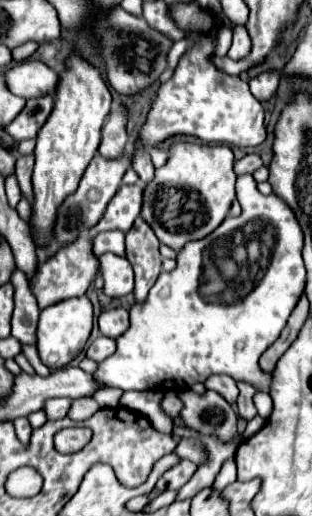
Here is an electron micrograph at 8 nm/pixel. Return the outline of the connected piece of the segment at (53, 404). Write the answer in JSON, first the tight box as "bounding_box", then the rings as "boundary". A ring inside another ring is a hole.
{"bounding_box":[45,397,73,419],"boundary":[[[59,397],[59,399],[49,399],[45,403],[45,411],[47,411],[47,419],[61,419],[69,413],[73,399],[67,397]]]}

